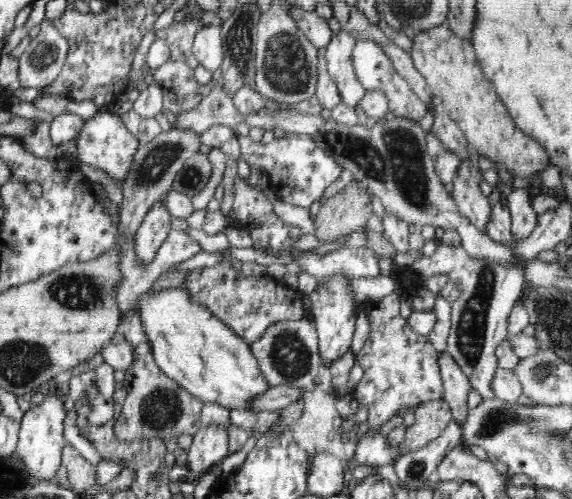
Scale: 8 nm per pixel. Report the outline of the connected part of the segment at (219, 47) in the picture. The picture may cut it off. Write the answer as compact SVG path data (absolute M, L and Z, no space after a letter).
M205 24L195 35L192 51L200 67L212 73L222 67L223 42L221 27Z

